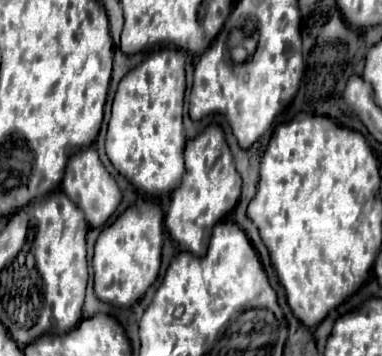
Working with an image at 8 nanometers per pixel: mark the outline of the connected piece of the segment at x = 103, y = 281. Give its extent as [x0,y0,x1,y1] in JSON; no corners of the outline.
[93,200,163,306]

